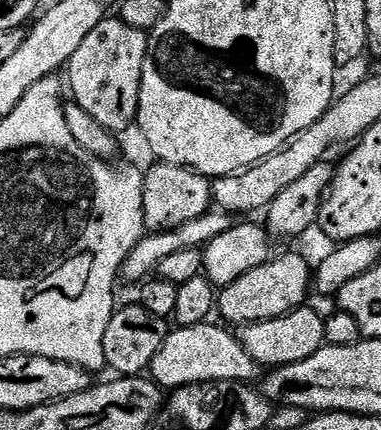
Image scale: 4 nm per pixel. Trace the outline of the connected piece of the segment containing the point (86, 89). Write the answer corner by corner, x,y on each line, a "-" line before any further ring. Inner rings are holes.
109,18
98,22
98,26
90,30
82,46
78,46
78,50
74,50
68,60
66,88
72,91
71,99
82,106
82,110
86,110
86,114
90,114
90,118
94,118
94,122
98,122
98,126
107,132
121,134
136,124
148,37
147,32
126,26
126,22
118,18

